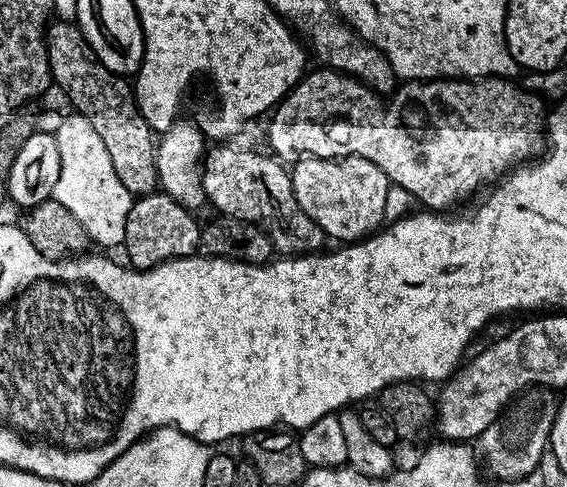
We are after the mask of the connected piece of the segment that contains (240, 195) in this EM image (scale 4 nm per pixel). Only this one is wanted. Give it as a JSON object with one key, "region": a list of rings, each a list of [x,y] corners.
{"region":[[[234,144],[215,145],[218,147],[205,155],[202,182],[209,205],[226,202],[225,217],[261,223],[279,255],[297,256],[321,251],[322,241],[327,241],[328,235],[300,208],[292,188],[291,171],[269,153],[257,154],[254,150],[230,145]]]}

